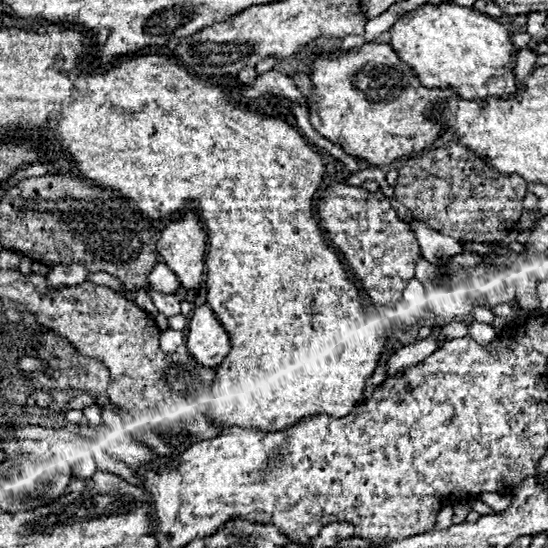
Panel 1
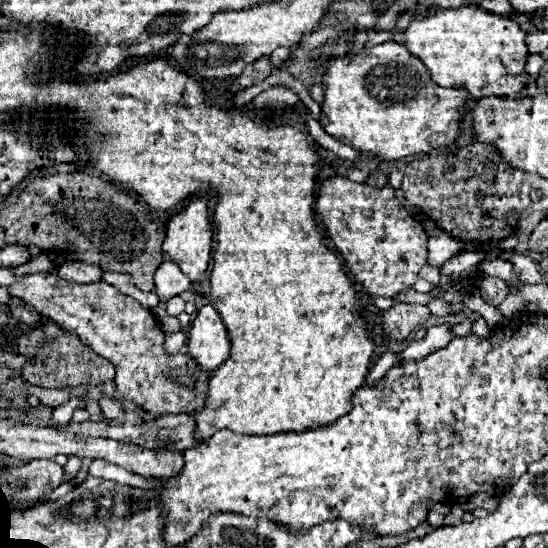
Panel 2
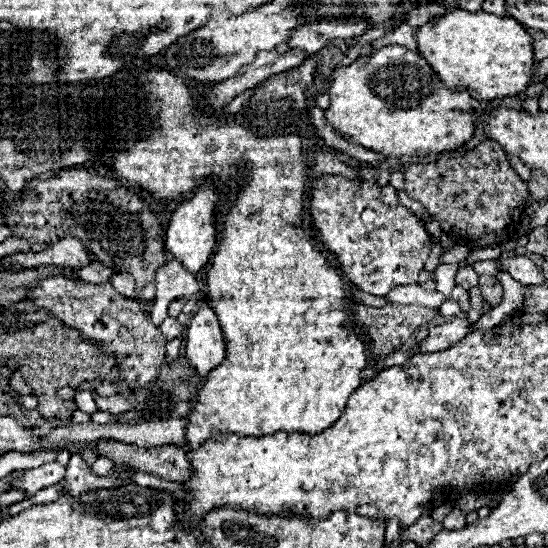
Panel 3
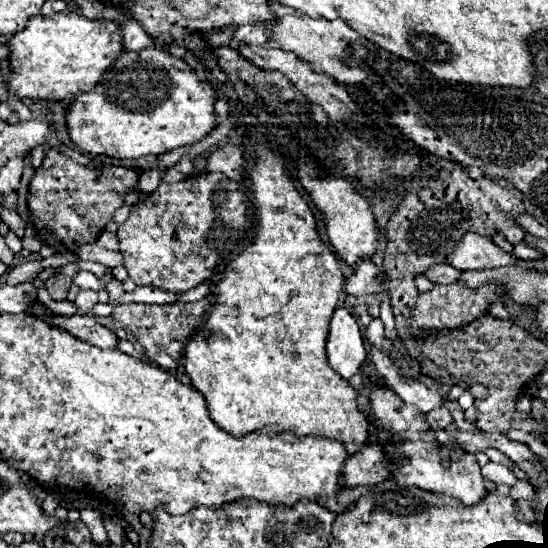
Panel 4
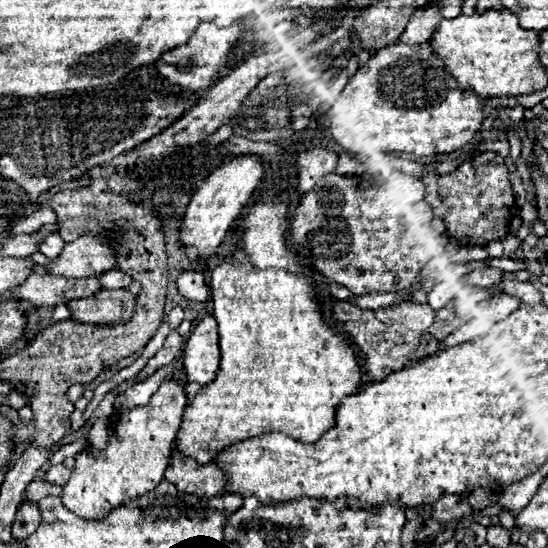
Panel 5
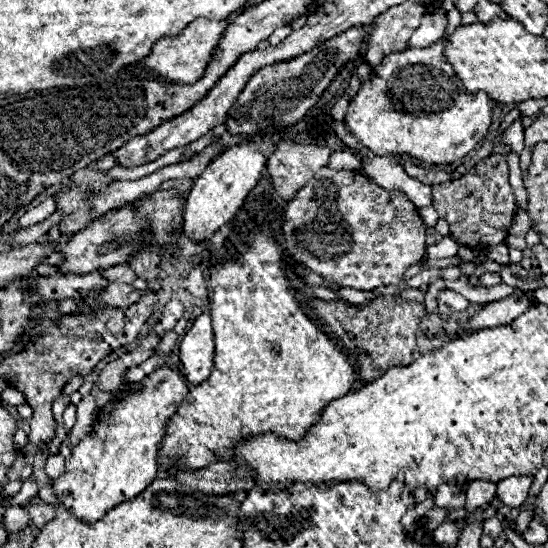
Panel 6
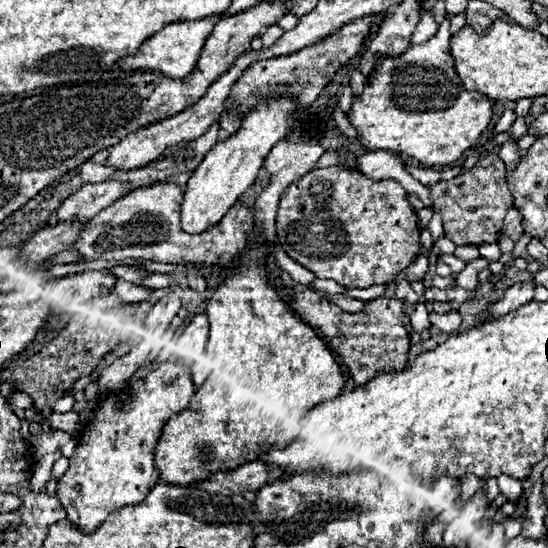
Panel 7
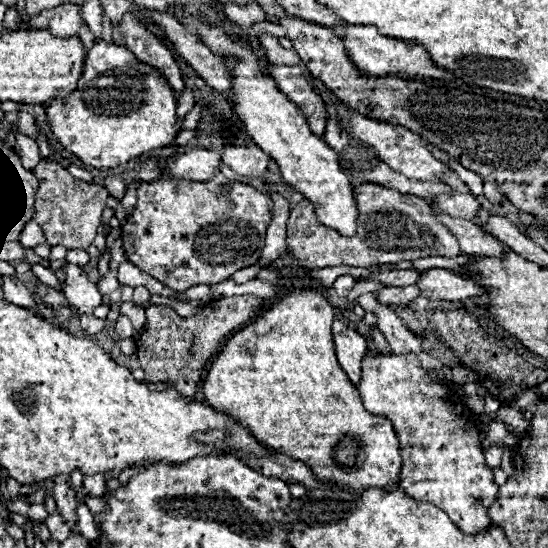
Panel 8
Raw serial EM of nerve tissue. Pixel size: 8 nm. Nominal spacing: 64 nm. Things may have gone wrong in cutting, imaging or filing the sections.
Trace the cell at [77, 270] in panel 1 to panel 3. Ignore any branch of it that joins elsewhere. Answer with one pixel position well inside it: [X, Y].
[94, 274]

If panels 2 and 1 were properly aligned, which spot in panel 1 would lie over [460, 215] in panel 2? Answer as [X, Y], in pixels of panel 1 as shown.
[455, 217]

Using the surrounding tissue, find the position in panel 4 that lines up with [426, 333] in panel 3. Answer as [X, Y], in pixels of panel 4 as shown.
[121, 333]

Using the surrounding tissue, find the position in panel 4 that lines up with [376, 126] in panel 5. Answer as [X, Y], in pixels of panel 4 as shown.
[166, 130]

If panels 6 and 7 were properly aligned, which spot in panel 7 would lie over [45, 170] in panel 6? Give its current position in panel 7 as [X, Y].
[40, 167]

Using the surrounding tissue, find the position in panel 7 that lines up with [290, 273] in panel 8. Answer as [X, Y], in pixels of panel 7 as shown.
[252, 270]

